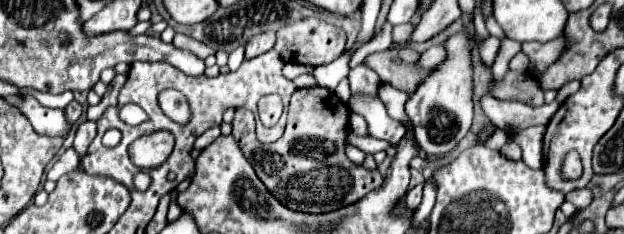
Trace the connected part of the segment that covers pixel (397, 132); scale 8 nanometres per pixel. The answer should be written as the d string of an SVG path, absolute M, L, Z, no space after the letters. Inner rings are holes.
M365 98L365 102L353 102L353 112L361 114L369 124L369 134L373 138L397 144L405 136L405 126L389 118L383 102L379 98Z

